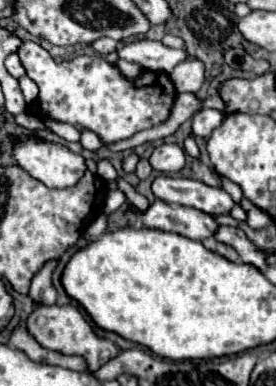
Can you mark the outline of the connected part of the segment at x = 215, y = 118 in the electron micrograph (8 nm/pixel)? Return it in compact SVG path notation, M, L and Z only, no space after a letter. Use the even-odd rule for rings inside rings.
M202 109L192 117L192 135L210 137L212 131L222 123L224 115L216 109Z

